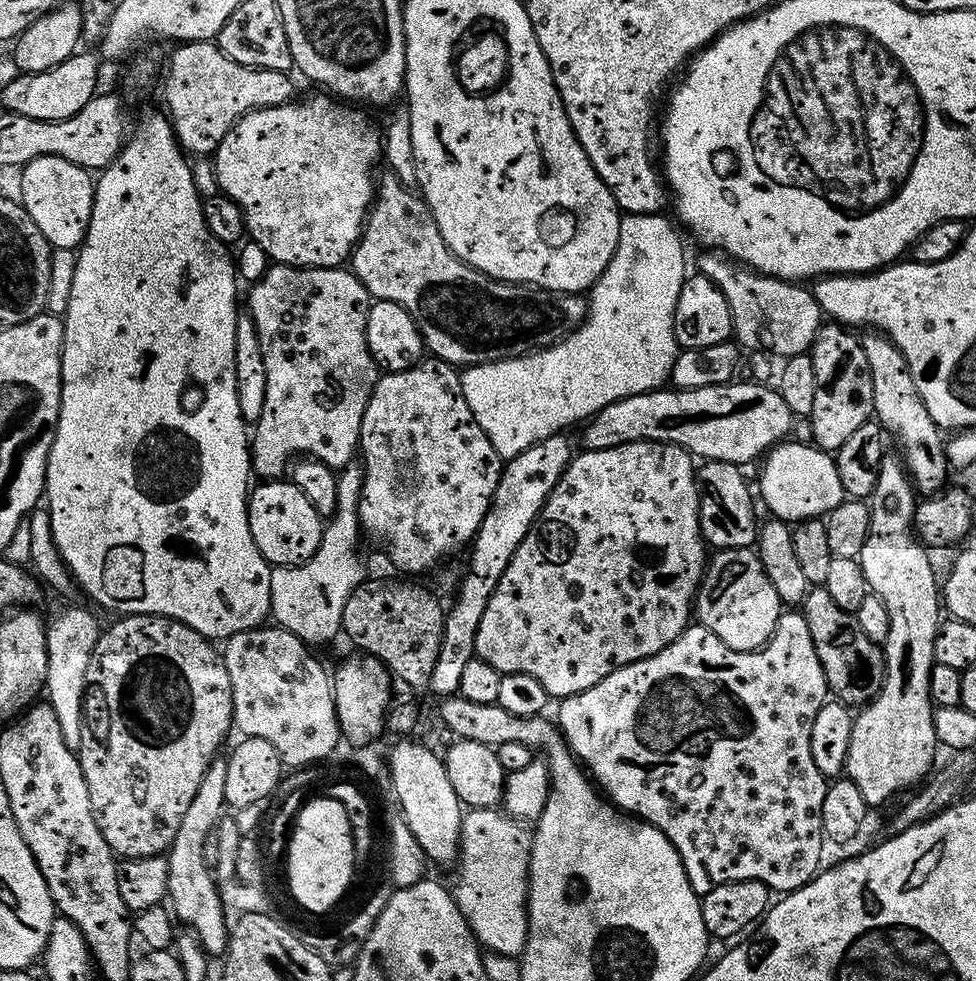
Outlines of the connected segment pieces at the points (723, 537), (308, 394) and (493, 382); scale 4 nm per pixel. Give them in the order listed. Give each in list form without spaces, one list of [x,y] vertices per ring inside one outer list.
[[[704,460],[703,463],[701,463],[699,465],[699,467],[697,467],[696,483],[700,485],[700,533],[702,533],[702,535],[704,535],[705,545],[712,547],[712,544],[713,544],[713,546],[714,546],[713,549],[723,550],[726,548],[752,548],[753,545],[755,545],[757,543],[757,540],[758,540],[758,519],[756,520],[756,508],[754,505],[752,505],[752,494],[753,494],[753,498],[754,498],[754,492],[753,492],[752,488],[751,488],[752,492],[750,489],[748,489],[748,480],[746,477],[744,477],[744,472],[745,472],[745,469],[743,467],[741,467],[741,465],[731,464],[730,462],[722,462],[721,460]]]
[[[272,262],[264,269],[260,279],[255,281],[249,288],[252,289],[248,292],[246,312],[252,317],[254,329],[257,330],[258,345],[261,346],[262,361],[266,370],[265,402],[263,403],[261,417],[254,424],[254,435],[250,440],[253,473],[257,477],[260,475],[260,478],[264,480],[274,480],[283,477],[289,471],[290,461],[297,454],[304,458],[321,460],[322,463],[333,470],[343,468],[350,462],[352,457],[357,455],[362,414],[370,402],[370,394],[374,390],[378,379],[378,369],[366,342],[366,318],[368,317],[368,306],[370,303],[366,286],[362,286],[360,279],[344,266],[339,268],[299,268],[293,264]]]
[[[623,213],[618,226],[618,246],[587,297],[588,312],[573,332],[555,344],[526,356],[511,356],[485,364],[470,364],[460,372],[462,394],[474,422],[482,426],[490,446],[510,460],[528,447],[563,433],[572,423],[583,422],[602,406],[627,396],[657,391],[669,383],[678,345],[674,338],[674,306],[686,279],[681,229],[664,214]]]

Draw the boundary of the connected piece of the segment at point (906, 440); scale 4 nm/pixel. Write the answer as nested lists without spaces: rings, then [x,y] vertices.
[[[875,330],[865,331],[860,336],[860,345],[870,366],[870,386],[874,386],[872,411],[875,419],[891,439],[892,436],[896,439],[902,463],[907,468],[917,493],[939,493],[945,487],[944,479],[950,473],[950,465],[944,453],[946,440],[934,418],[930,418],[930,410],[926,410],[926,402],[922,402],[918,386],[914,386],[914,378],[910,378],[902,350],[898,350],[896,343],[884,333]]]

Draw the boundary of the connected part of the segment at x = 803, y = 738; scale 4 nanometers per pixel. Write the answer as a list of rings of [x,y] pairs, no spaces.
[[[781,611],[774,634],[757,652],[739,652],[730,650],[718,634],[710,634],[706,626],[692,622],[684,629],[666,650],[658,650],[650,658],[630,662],[602,678],[598,686],[582,690],[573,696],[565,696],[559,701],[560,709],[554,715],[555,723],[564,733],[568,749],[590,773],[591,779],[602,789],[603,795],[617,808],[653,824],[659,832],[678,850],[682,866],[690,878],[690,886],[697,896],[703,898],[719,884],[732,884],[736,880],[757,880],[776,894],[787,894],[812,881],[812,877],[821,871],[820,855],[826,849],[822,830],[822,798],[826,798],[829,781],[814,766],[814,757],[810,754],[810,729],[814,727],[814,714],[822,710],[830,693],[818,650],[814,650],[814,638],[806,627],[803,611]]]

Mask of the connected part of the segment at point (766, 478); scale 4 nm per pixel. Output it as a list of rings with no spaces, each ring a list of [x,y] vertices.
[[[780,441],[770,448],[763,459],[758,480],[758,494],[768,506],[775,519],[787,524],[797,524],[803,520],[817,519],[828,514],[846,498],[842,490],[842,480],[838,475],[835,457],[814,444]]]

